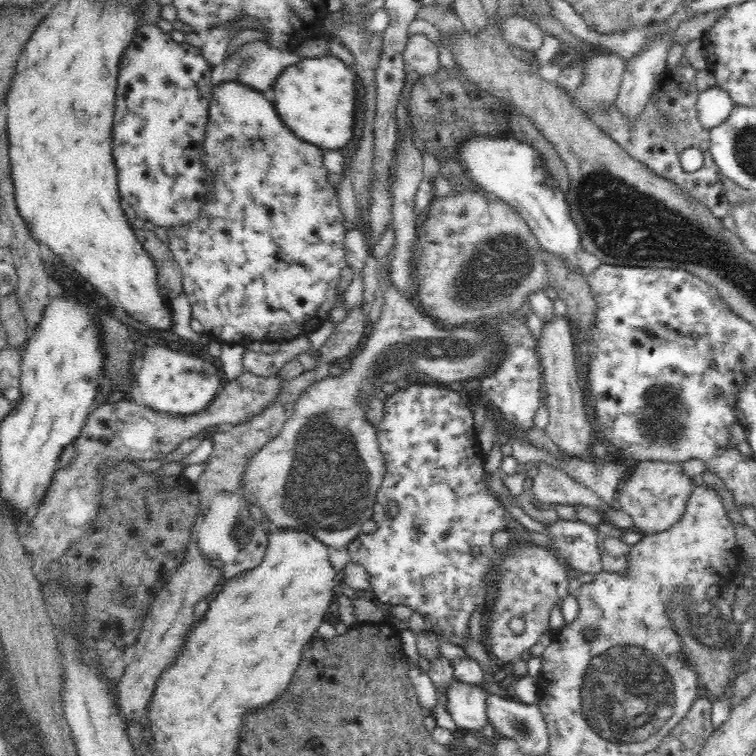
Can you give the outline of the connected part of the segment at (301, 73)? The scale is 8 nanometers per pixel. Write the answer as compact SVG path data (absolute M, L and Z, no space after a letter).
M335 56L304 57L294 66L287 66L274 84L274 106L286 126L306 142L322 150L336 151L352 138L355 125L354 101L357 74L350 64Z

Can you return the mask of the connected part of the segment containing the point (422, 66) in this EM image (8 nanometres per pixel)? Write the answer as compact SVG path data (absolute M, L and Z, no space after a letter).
M424 33L409 36L403 57L406 66L420 75L436 74L441 66L438 47Z

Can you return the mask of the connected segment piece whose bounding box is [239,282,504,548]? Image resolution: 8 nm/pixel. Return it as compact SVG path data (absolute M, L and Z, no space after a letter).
M392 282L387 284L383 296L380 321L368 330L357 356L351 360L352 366L342 376L328 377L306 388L278 436L268 442L248 466L244 466L239 487L243 507L250 506L250 502L258 504L267 514L267 529L304 530L328 547L346 548L362 533L362 524L372 519L373 506L385 473L385 459L379 450L376 429L366 418L362 400L381 390L384 383L396 383L411 373L418 372L428 380L434 380L434 384L448 386L455 381L481 381L496 370L498 362L502 362L504 349L501 342L489 334L480 334L475 326L440 327L433 318L424 315L416 303L409 302L400 294Z

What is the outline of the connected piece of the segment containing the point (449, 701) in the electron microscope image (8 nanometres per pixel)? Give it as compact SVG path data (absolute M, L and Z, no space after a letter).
M452 677L445 695L445 706L457 728L479 734L489 720L485 689L481 685L466 684Z

